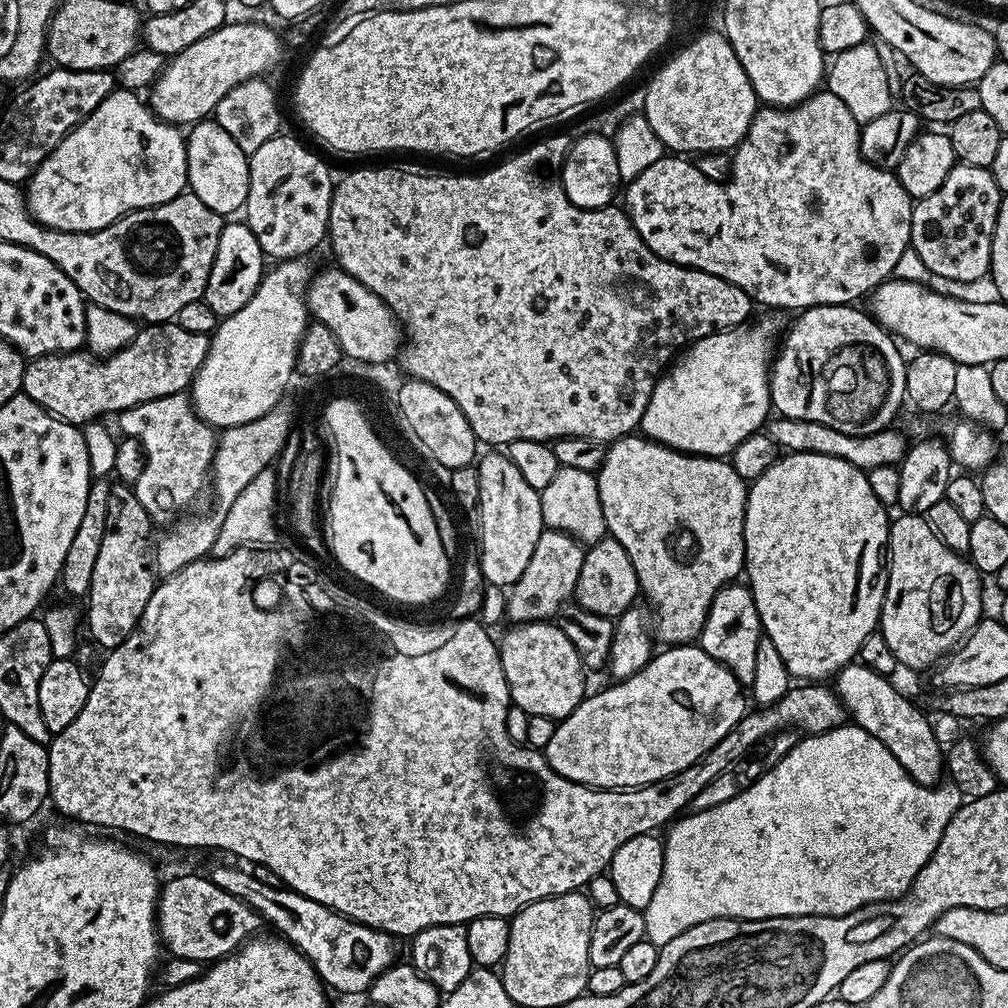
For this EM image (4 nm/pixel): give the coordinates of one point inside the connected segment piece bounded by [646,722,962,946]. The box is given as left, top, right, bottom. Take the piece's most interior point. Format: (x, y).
(837, 825)

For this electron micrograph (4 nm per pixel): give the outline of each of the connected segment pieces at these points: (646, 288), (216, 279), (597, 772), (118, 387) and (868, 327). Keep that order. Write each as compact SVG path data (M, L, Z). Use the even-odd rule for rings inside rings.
M548 136L545 140L540 140L537 144L530 145L525 152L520 152L517 156L512 156L509 160L502 161L497 168L492 168L489 172L482 173L481 176L427 176L424 172L411 172L408 168L356 168L353 172L346 173L341 180L339 177L335 181L332 190L326 240L329 245L332 243L332 252L336 255L335 263L343 272L350 274L358 282L362 282L362 286L369 288L391 310L396 316L397 321L402 325L402 332L406 337L407 343L401 347L398 353L398 364L401 364L408 371L407 375L411 379L430 382L430 386L438 386L438 390L442 390L442 394L450 394L450 398L454 398L454 402L458 402L458 410L462 410L462 414L466 414L466 422L470 422L470 430L474 430L477 441L481 445L488 444L484 446L507 446L519 440L555 442L564 440L568 436L611 442L613 440L621 440L623 436L633 435L639 429L642 422L642 414L646 414L646 406L650 402L650 394L654 390L654 386L660 380L665 369L673 363L677 353L687 348L689 343L700 340L702 337L724 331L728 328L739 327L751 317L749 314L752 308L754 309L754 302L741 288L734 286L733 283L726 282L725 279L718 278L716 275L710 275L706 271L699 271L697 268L682 267L680 264L670 262L666 258L654 254L654 250L650 250L650 246L646 246L646 242L642 242L638 230L634 230L632 220L623 207L579 208L574 206L574 202L570 202L570 198L566 198L566 190L562 186L562 178L560 177L560 171L568 153L569 143L569 137Z
M225 223L218 238L218 254L214 254L214 266L210 270L210 278L206 282L206 290L202 297L218 318L238 314L238 310L242 310L242 306L246 306L246 302L254 298L266 271L266 257L258 246L258 238L254 238L247 223L239 223Z
M695 643L668 646L660 651L653 655L646 666L642 666L642 670L630 674L630 678L609 683L609 688L604 688L601 692L594 693L593 696L592 693L585 695L583 702L564 720L557 723L554 738L550 738L550 742L542 751L544 757L548 759L548 765L558 774L562 774L562 778L573 780L575 784L586 784L590 788L639 790L646 784L653 784L659 780L668 780L672 776L677 776L682 770L686 770L686 766L701 760L711 748L718 746L718 742L722 742L722 738L726 738L726 734L730 734L730 730L734 730L734 726L744 717L746 711L746 705L744 705L746 692L738 682L738 678L734 678L734 674L730 674L730 670L726 670L726 666L722 666L714 658L710 658L710 654L706 654L706 650L702 650Z
M174 322L166 324L149 324L137 331L136 337L122 350L107 358L97 358L87 351L59 352L53 356L38 356L29 359L24 365L23 395L28 396L38 406L66 422L83 426L104 418L107 412L119 414L142 402L154 398L173 396L184 392L191 385L196 372L208 353L209 334L190 334Z
M815 304L797 315L792 329L783 333L768 377L772 406L779 415L822 422L847 436L893 427L892 419L906 404L906 356L896 349L897 341L864 312L850 304Z

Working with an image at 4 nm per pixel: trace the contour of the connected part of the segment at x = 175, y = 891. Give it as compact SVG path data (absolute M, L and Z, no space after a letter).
M176 876L173 880L164 880L160 889L160 898L156 902L156 931L165 949L178 958L190 958L201 962L215 962L231 952L235 952L249 938L255 937L262 927L262 919L246 902L233 894L220 889L209 879L202 876Z

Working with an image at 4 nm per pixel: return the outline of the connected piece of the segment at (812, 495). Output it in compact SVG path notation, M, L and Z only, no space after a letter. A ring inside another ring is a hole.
M789 452L777 458L757 480L751 481L746 502L746 518L744 519L744 572L746 577L748 576L746 584L752 590L752 597L760 615L763 635L774 642L775 649L778 650L782 661L785 662L786 670L797 681L820 682L825 678L835 677L837 672L859 657L862 642L866 642L866 634L877 631L886 583L885 573L882 571L882 561L886 556L890 527L888 512L889 509L886 505L878 502L878 498L874 498L874 490L870 490L868 473L865 469L855 468L853 464L842 458L830 458L826 454Z

